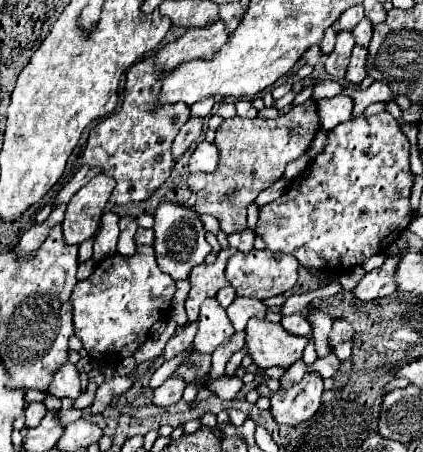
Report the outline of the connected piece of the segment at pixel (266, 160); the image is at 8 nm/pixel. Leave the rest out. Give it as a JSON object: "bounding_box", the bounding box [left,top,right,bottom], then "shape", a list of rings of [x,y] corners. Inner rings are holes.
{"bounding_box":[188,98,320,234],"shape":[[[310,98],[302,106],[292,106],[284,116],[274,120],[264,118],[228,118],[216,130],[214,144],[220,150],[218,168],[212,174],[190,174],[188,186],[198,194],[194,204],[198,214],[212,214],[220,220],[222,232],[232,234],[246,228],[246,208],[256,196],[272,186],[282,174],[288,162],[302,156],[316,132],[320,130],[318,108]],[[230,134],[230,136],[228,136]],[[230,138],[230,140],[228,140]]]}

